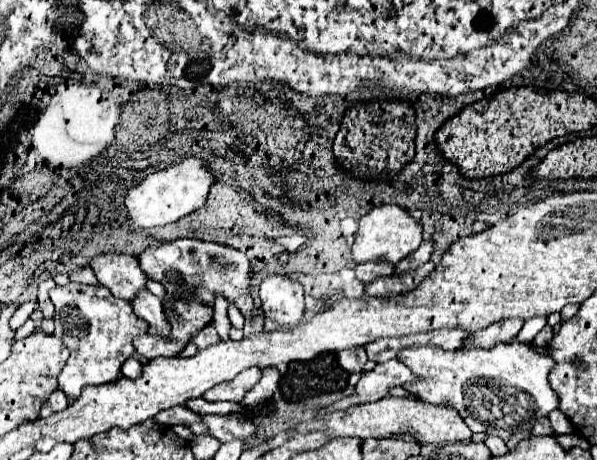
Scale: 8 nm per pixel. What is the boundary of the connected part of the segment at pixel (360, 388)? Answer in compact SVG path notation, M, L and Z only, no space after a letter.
M389 360L385 364L377 364L371 372L361 374L361 380L357 382L357 388L351 396L343 398L327 408L321 408L317 412L317 418L323 418L325 414L331 414L331 412L339 412L343 408L351 408L355 404L381 400L381 398L389 396L391 388L405 386L405 384L411 384L415 380L417 380L417 376L399 360Z

